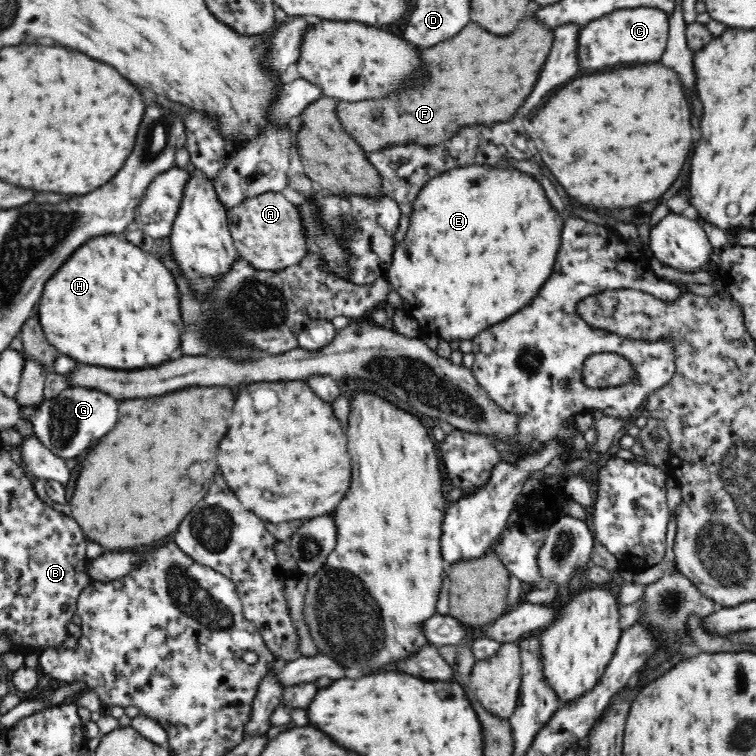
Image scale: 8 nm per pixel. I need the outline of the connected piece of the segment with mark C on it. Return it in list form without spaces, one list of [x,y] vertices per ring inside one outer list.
[[[652,6],[625,8],[604,14],[583,25],[578,37],[578,58],[584,70],[604,70],[630,62],[661,60],[669,37],[669,14]]]

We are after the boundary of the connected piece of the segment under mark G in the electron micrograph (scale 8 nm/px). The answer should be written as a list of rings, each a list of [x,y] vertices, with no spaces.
[[[72,386],[42,402],[32,415],[32,421],[33,432],[45,448],[60,458],[75,458],[114,428],[118,422],[118,402],[100,390]]]

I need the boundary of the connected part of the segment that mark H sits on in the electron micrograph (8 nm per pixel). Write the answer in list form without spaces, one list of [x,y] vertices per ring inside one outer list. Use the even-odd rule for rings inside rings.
[[[100,234],[97,237],[89,237],[82,246],[76,250],[54,274],[54,278],[46,280],[44,285],[44,294],[40,298],[37,318],[39,319],[42,331],[49,344],[56,346],[61,354],[73,358],[78,364],[92,364],[92,366],[106,366],[106,368],[118,368],[118,370],[138,370],[138,368],[148,368],[148,366],[158,366],[170,360],[170,354],[178,350],[180,344],[180,334],[182,334],[182,320],[180,313],[180,302],[178,300],[178,291],[174,285],[172,273],[166,269],[164,263],[158,259],[153,252],[142,250],[140,247],[132,244],[126,238],[118,234]]]

